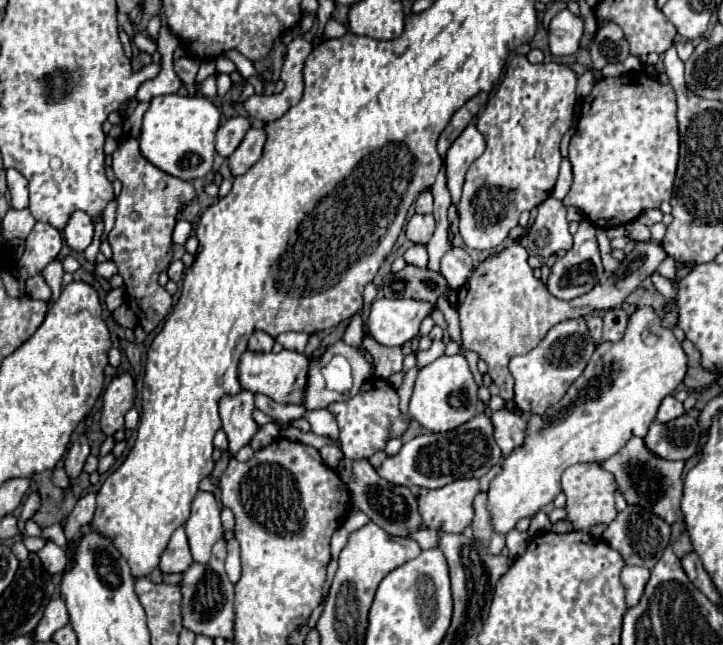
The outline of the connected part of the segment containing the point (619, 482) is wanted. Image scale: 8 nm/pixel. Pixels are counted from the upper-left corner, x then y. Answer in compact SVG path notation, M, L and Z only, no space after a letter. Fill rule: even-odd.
M631 438L617 454L603 462L603 470L613 474L615 488L623 494L627 504L635 504L657 514L669 526L675 522L683 522L683 514L679 510L679 502L683 496L683 462L657 460L657 456L645 446L643 438Z

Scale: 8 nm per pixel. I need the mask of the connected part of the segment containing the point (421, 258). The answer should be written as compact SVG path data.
M417 244L417 246L409 248L409 250L405 252L405 260L407 260L409 264L415 264L417 268L427 268L427 250L425 250L425 246Z

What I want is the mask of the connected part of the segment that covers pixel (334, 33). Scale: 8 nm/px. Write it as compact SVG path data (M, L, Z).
M333 18L327 20L327 26L325 26L325 38L341 38L345 34L345 26L341 26L339 22L335 22Z

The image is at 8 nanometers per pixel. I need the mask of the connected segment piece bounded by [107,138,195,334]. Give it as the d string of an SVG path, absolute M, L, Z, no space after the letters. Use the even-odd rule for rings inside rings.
M125 138L119 142L119 148L113 154L113 172L115 176L121 180L123 190L117 196L117 220L113 230L107 236L107 242L113 250L113 262L117 264L119 276L125 282L125 296L127 296L127 306L137 314L139 318L139 326L149 334L157 328L157 324L169 314L171 310L171 294L159 286L157 278L163 270L167 270L167 266L171 264L173 258L173 250L171 250L171 234L175 228L175 216L179 212L179 208L187 206L191 202L191 198L195 196L191 182L179 180L167 172L161 172L159 168L155 168L151 162L147 162L141 152L139 152L139 142L133 138Z

